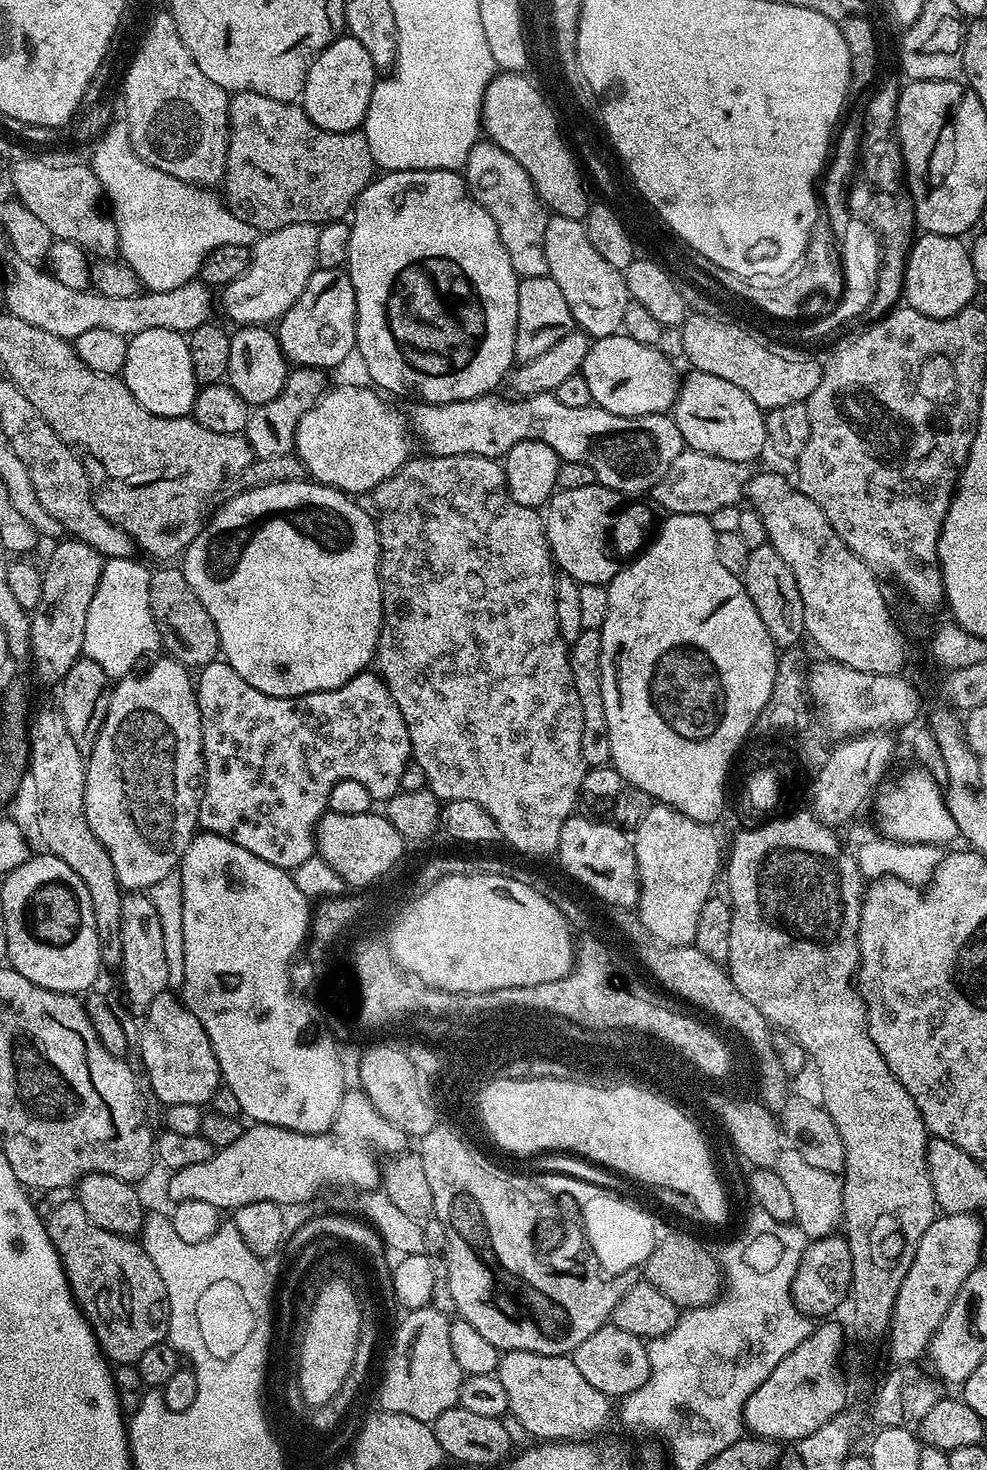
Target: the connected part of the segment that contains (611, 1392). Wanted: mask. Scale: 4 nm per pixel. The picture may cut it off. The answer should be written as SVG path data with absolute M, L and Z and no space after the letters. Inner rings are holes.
M611 1322L594 1330L594 1334L590 1334L590 1338L586 1338L586 1342L582 1342L582 1346L578 1346L570 1355L582 1378L586 1378L594 1390L609 1398L622 1398L638 1390L638 1386L646 1383L650 1374L647 1343Z

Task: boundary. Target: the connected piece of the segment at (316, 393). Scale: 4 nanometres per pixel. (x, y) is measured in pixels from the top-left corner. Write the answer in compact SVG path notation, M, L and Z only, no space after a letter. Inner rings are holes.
M293 367L286 378L286 386L274 398L265 404L255 405L248 413L248 421L243 430L243 436L248 439L248 445L253 457L282 458L293 455L296 447L296 431L302 414L306 414L315 406L326 391L325 373L318 368Z

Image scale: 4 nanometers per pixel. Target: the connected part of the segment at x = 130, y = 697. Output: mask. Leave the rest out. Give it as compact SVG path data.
M163 659L154 661L145 672L137 671L115 681L102 730L98 730L92 751L87 753L84 769L86 822L94 830L94 838L106 846L121 889L132 894L150 890L162 878L173 875L198 831L200 800L204 796L204 747L196 686L189 669L177 660Z

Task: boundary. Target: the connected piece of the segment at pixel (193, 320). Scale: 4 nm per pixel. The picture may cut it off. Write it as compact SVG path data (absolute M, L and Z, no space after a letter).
M19 258L13 261L4 284L7 315L22 318L22 322L30 322L30 326L38 326L38 330L46 330L69 342L75 342L78 334L95 328L114 330L114 334L129 338L142 334L142 330L174 330L187 334L213 319L214 296L208 293L211 292L209 285L203 282L183 284L178 290L141 290L130 298L106 298L95 290L69 290L41 267Z

